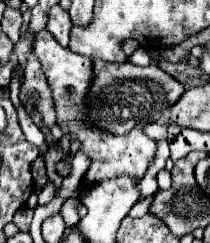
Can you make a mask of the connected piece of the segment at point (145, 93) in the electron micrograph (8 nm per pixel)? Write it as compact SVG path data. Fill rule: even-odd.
M93 60L93 70L95 78L89 92L89 118L111 134L127 134L135 124L165 122L169 106L173 106L179 100L179 92L185 90L181 82L163 72L157 64L141 68L131 62L111 64Z

